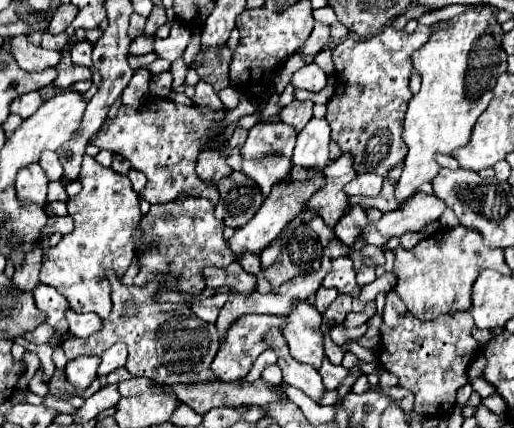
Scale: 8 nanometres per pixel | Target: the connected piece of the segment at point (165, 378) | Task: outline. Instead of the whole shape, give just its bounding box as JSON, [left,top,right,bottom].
[63,271,219,385]

